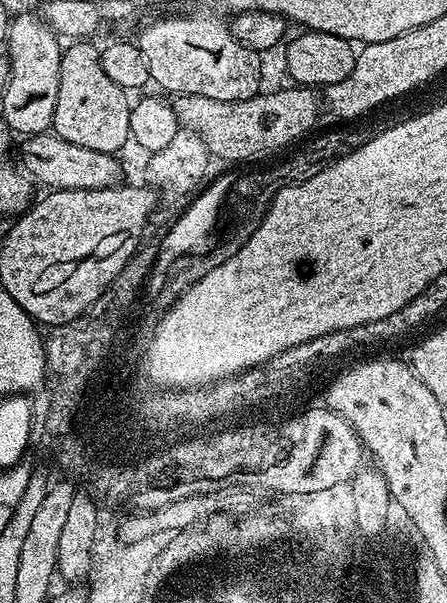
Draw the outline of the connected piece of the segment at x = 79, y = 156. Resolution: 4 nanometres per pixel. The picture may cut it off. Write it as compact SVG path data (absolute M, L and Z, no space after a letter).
M54 133L32 135L24 138L22 143L22 170L36 184L44 183L44 188L52 191L72 191L73 189L105 189L120 186L119 163L115 155L97 153L97 149L85 149L81 145L73 145Z

